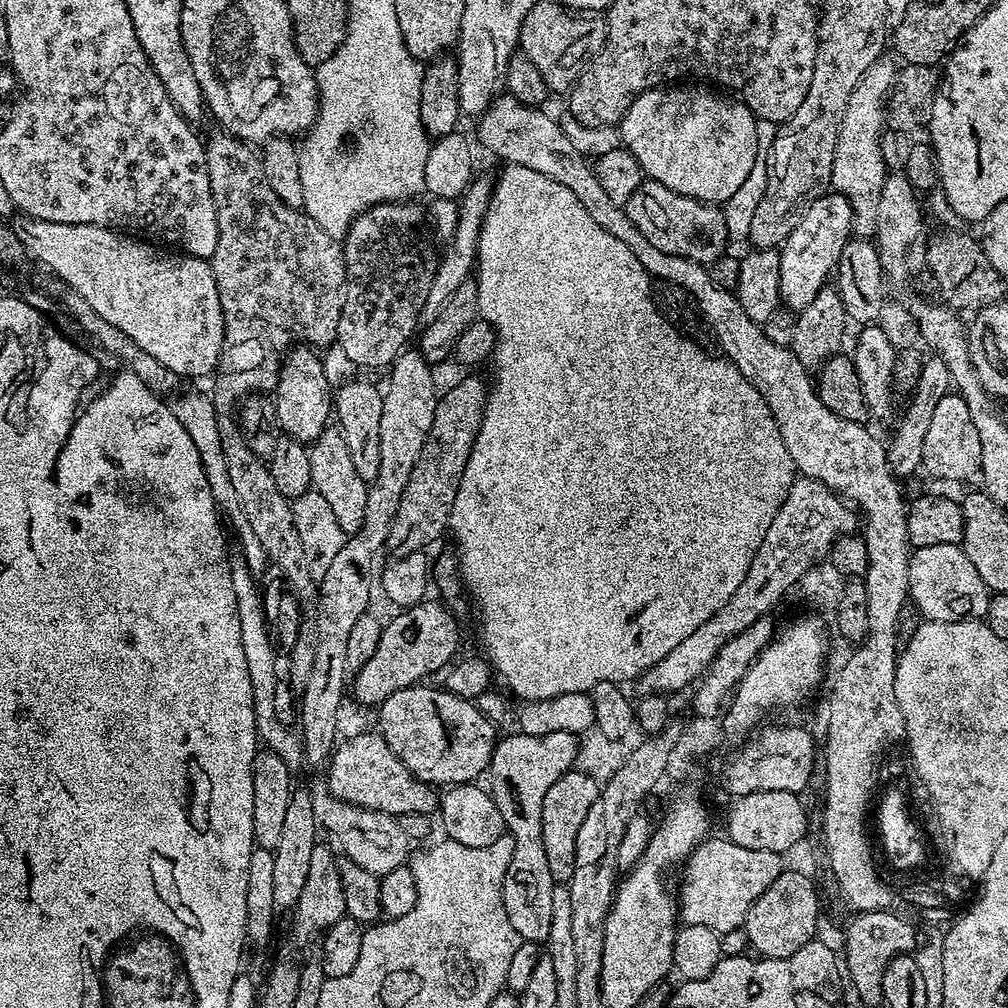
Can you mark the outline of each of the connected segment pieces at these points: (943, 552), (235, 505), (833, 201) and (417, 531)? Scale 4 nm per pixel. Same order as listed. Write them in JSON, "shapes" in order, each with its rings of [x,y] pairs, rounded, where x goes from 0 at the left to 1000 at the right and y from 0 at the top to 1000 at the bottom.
{"shapes":[[[[952,540],[915,542],[908,545],[903,558],[903,591],[927,615],[954,615],[960,612],[976,613],[980,610],[982,588],[978,577],[966,565]]],[[[187,389],[184,393],[176,392],[175,398],[170,398],[169,407],[177,419],[181,419],[184,433],[188,435],[190,447],[198,452],[200,471],[206,475],[206,486],[212,490],[215,505],[226,511],[225,519],[234,523],[234,532],[238,535],[240,555],[246,560],[251,569],[261,568],[264,563],[264,553],[260,546],[260,538],[252,534],[252,525],[244,518],[244,510],[240,510],[236,490],[232,490],[232,482],[228,479],[228,469],[224,467],[224,450],[220,450],[220,431],[216,431],[216,415],[214,405],[210,402],[209,392],[201,393],[198,389]]],[[[820,189],[798,209],[796,220],[784,228],[774,243],[774,300],[779,307],[793,312],[822,281],[831,256],[845,234],[845,205],[833,190]]],[[[460,373],[444,390],[438,392],[433,398],[431,419],[427,419],[427,431],[419,442],[419,450],[415,450],[415,458],[411,458],[411,466],[407,469],[407,478],[403,478],[403,486],[399,486],[399,498],[395,498],[395,510],[391,510],[391,518],[387,518],[387,530],[383,541],[390,553],[411,550],[428,545],[428,540],[437,531],[445,527],[444,515],[450,502],[450,494],[454,494],[454,482],[458,478],[458,470],[462,466],[462,458],[466,454],[466,446],[472,438],[476,420],[480,414],[480,400],[484,397],[485,382],[480,381],[472,373]]]]}

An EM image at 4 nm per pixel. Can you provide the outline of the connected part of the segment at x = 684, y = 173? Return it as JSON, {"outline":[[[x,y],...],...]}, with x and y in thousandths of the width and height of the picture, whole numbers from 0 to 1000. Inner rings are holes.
{"outline":[[[679,85],[646,87],[631,97],[613,124],[615,135],[619,138],[616,139],[618,146],[629,153],[642,178],[657,181],[657,185],[696,202],[716,204],[724,196],[728,196],[732,185],[740,181],[748,165],[748,157],[752,153],[750,114],[733,98],[723,97],[705,86],[675,86]]]}

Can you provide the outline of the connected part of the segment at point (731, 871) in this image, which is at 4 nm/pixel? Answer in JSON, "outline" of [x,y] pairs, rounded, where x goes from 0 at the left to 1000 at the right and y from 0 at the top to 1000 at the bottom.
{"outline":[[[700,831],[683,848],[677,858],[679,870],[673,881],[673,909],[676,914],[706,925],[737,922],[738,912],[752,891],[779,864],[775,846],[764,843],[740,843],[721,831]]]}

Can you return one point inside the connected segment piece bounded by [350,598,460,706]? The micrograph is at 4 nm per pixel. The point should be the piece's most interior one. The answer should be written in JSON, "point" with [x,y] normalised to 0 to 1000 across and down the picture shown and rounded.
{"point":[416,636]}

